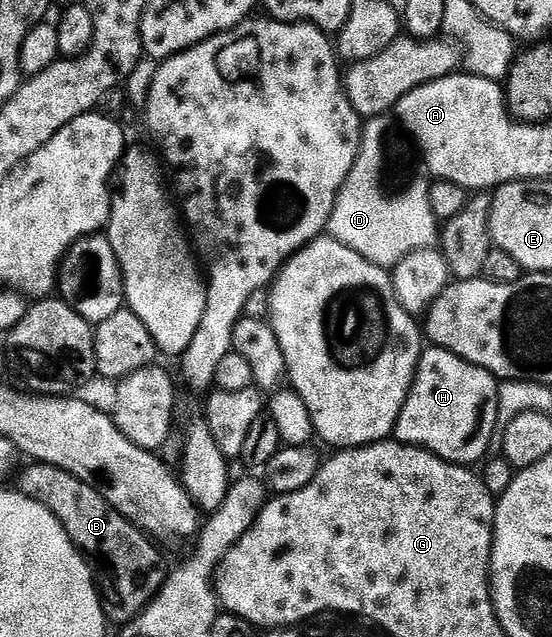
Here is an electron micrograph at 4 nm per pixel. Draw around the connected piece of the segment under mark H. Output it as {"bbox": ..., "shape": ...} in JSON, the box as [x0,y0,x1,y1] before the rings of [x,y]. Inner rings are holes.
{"bbox":[396,348,498,466],"shape":[[[426,348],[397,420],[396,440],[434,453],[450,465],[476,466],[476,461],[488,454],[491,435],[498,429],[498,384],[483,367],[475,367],[446,349]]]}

